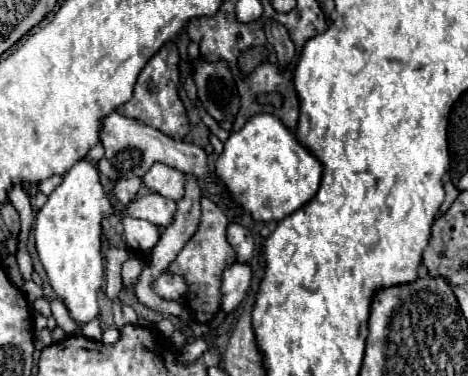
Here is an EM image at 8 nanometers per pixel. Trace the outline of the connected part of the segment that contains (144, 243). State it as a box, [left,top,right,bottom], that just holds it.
[35,158,159,324]

